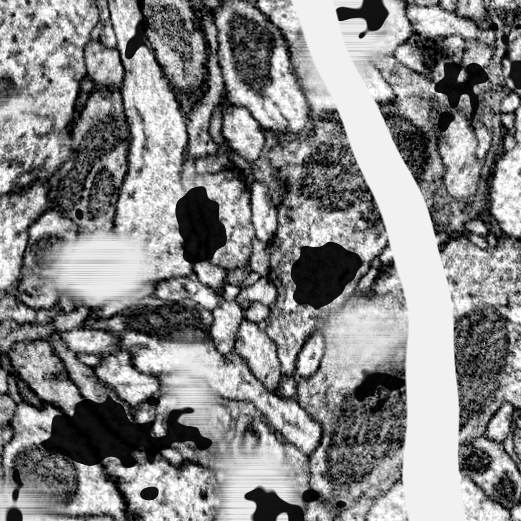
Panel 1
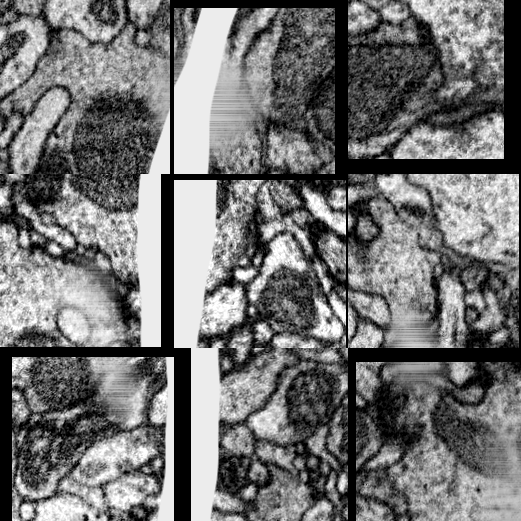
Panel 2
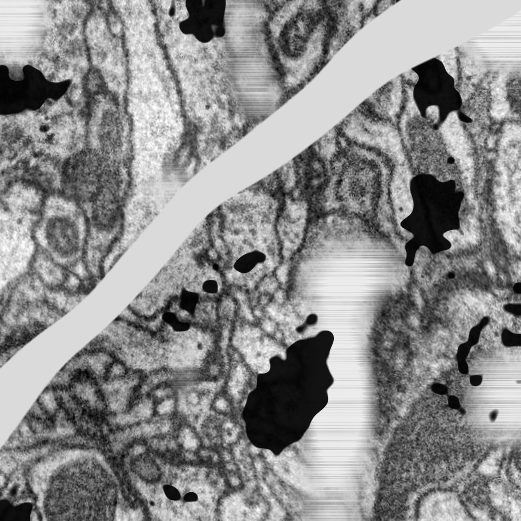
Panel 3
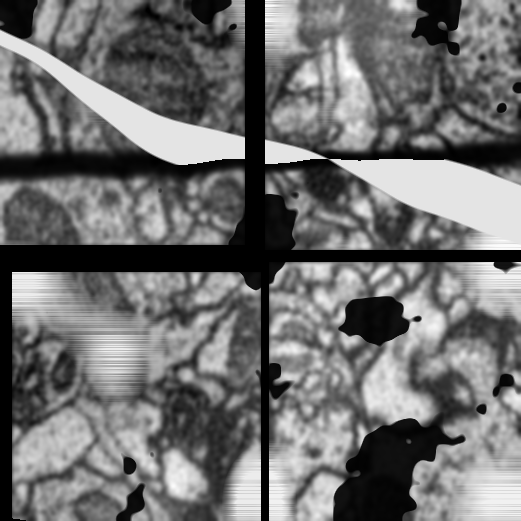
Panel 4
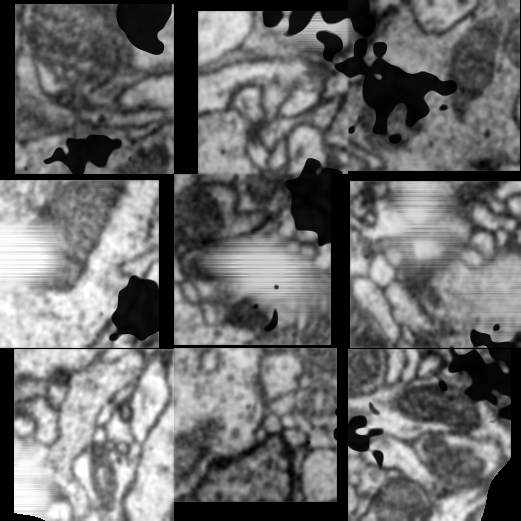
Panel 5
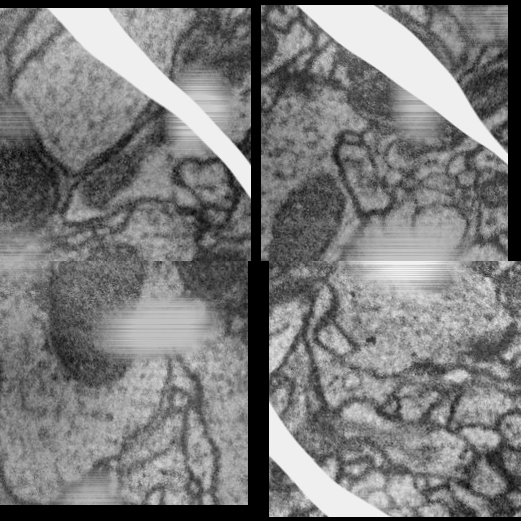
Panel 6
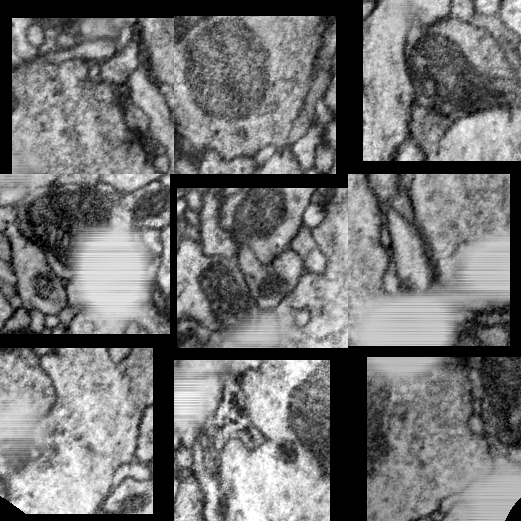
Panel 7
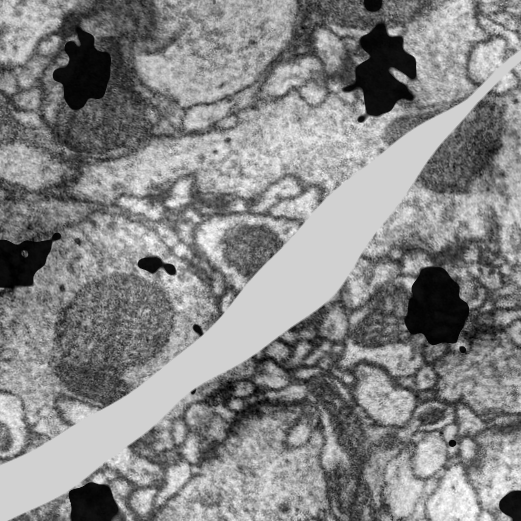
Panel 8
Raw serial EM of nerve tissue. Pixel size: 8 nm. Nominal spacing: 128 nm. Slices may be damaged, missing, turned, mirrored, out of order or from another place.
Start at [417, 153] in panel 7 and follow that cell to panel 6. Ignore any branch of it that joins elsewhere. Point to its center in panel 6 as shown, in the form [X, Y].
[212, 178]

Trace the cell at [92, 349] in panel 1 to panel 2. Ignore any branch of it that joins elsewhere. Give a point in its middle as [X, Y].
[373, 309]

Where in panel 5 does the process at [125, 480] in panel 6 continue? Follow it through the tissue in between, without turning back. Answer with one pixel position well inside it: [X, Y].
[117, 429]

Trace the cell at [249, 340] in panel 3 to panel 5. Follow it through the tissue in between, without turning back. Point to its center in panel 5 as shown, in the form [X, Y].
[281, 374]

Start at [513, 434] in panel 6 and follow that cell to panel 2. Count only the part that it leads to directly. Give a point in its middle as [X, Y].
[24, 151]

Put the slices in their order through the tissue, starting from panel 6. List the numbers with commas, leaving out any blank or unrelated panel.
6, 5, 7, 8, 2, 4, 1, 3

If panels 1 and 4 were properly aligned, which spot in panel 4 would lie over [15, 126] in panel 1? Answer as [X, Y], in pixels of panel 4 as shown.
[496, 75]

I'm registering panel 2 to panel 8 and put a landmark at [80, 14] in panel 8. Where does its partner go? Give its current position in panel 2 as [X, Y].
[440, 25]

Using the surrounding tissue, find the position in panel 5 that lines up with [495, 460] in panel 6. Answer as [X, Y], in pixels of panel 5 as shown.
[453, 273]

